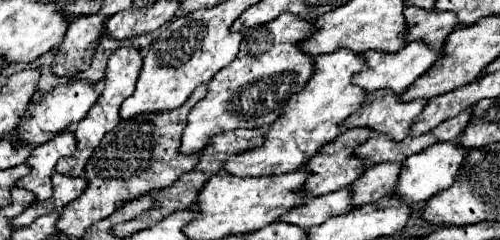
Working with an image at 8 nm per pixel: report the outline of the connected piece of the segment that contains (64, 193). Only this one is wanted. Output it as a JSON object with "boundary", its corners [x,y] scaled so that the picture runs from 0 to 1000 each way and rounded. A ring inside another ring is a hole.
{"boundary":[[[108,721],[104,771],[108,771],[108,804],[104,804],[96,854],[108,863],[108,871],[124,871],[128,854],[136,854],[140,838],[160,821],[160,804],[172,788],[172,746],[164,746],[164,738],[132,738],[132,729]]]}

